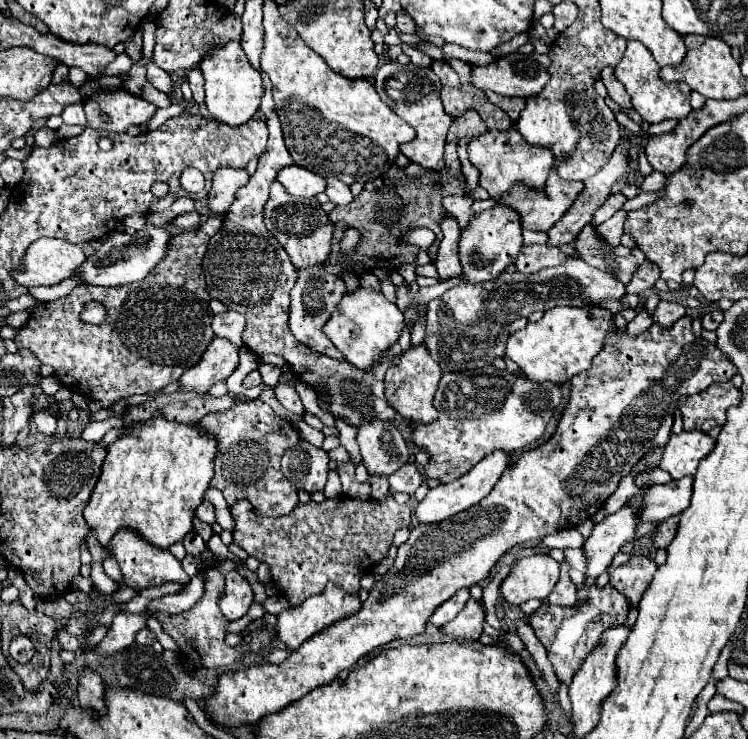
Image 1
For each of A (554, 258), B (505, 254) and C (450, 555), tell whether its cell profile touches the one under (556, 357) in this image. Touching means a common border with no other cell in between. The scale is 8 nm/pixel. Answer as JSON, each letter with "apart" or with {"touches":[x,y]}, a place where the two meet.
{"A":"apart","B":"apart","C":{"touches":[595,356]}}

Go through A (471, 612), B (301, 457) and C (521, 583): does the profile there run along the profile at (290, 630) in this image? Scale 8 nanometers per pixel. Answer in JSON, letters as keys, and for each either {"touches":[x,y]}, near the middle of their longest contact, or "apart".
{"A":"apart","B":"apart","C":"apart"}

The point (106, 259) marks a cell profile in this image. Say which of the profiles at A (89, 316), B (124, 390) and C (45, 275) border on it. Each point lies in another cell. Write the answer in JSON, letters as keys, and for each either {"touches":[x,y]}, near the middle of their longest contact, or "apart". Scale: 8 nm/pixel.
{"A":"apart","B":{"touches":[134,282]},"C":{"touches":[80,266]}}

